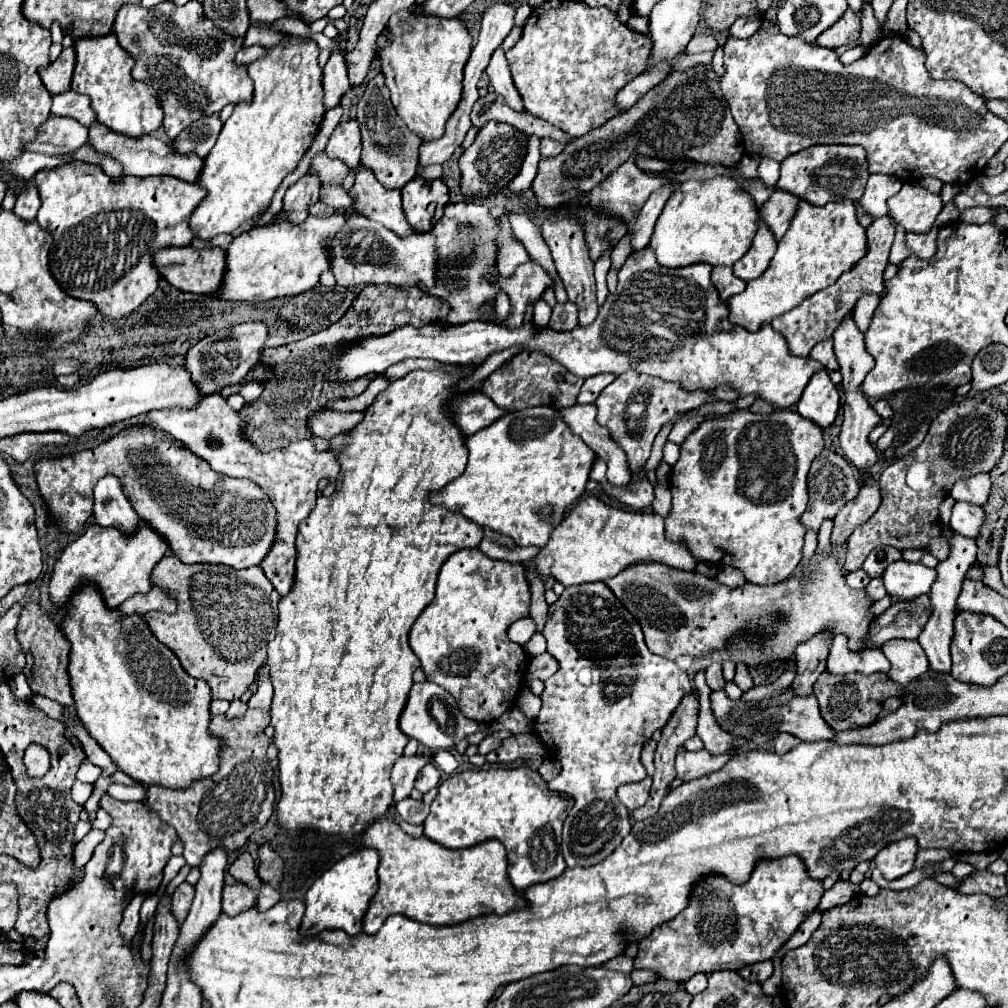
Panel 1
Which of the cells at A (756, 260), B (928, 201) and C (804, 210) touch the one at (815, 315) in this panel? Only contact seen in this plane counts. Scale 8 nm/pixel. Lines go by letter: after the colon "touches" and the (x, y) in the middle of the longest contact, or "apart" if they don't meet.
A: apart
B: touches (891, 218)
C: touches (830, 284)

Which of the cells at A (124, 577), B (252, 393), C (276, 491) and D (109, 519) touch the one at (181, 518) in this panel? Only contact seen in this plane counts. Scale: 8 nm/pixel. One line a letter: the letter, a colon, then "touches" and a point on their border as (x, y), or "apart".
A: touches (158, 533)
B: apart
C: touches (227, 476)
D: touches (121, 490)

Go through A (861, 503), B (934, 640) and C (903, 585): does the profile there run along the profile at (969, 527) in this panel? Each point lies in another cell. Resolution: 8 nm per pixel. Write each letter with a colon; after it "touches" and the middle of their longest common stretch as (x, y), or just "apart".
A: apart
B: touches (964, 536)
C: apart

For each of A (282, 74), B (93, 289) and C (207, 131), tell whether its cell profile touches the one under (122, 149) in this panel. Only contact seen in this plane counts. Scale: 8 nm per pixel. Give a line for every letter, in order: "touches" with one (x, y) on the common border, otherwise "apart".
A: touches (200, 170)
B: touches (161, 175)
C: touches (187, 152)

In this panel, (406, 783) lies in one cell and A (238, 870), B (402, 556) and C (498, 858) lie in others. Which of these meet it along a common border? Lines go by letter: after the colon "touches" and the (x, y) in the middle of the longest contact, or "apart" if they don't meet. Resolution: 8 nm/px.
A: apart
B: touches (390, 778)
C: apart

